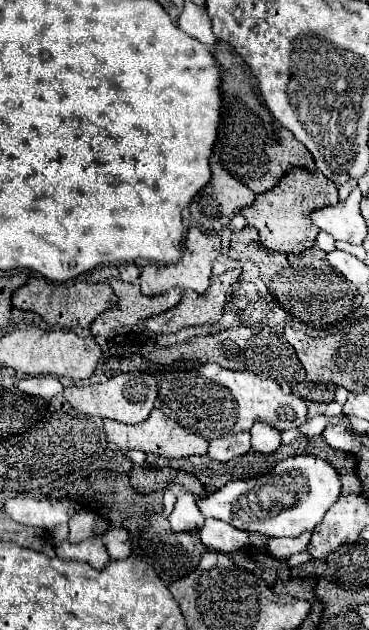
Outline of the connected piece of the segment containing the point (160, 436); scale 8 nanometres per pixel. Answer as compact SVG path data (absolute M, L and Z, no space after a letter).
M153 409L151 415L147 417L147 421L137 423L137 425L123 425L123 423L107 419L105 421L105 433L107 433L107 439L121 451L131 451L131 449L139 449L139 451L145 451L145 453L159 453L159 451L163 451L163 457L205 455L207 453L207 445L209 445L209 441L205 437L189 433L187 429L183 429L179 423L171 421L159 409Z

